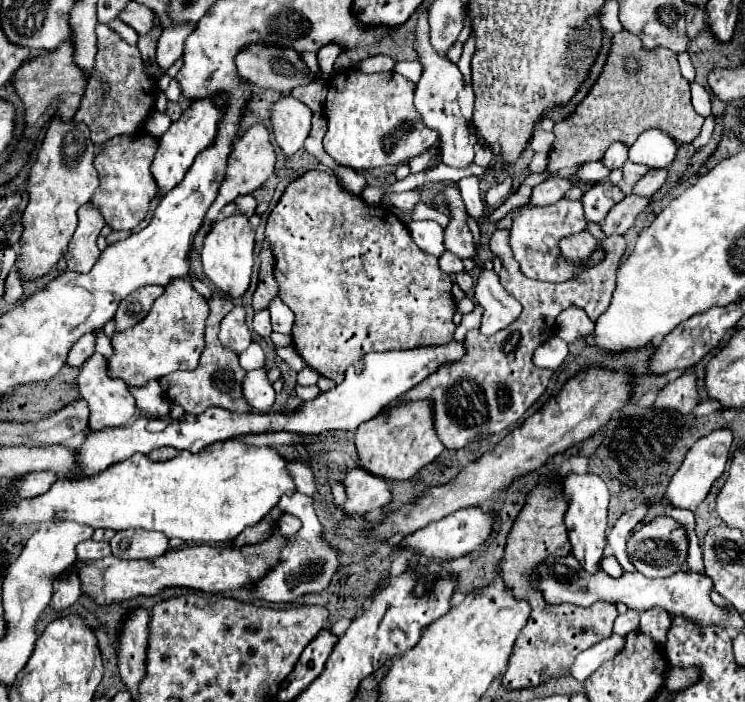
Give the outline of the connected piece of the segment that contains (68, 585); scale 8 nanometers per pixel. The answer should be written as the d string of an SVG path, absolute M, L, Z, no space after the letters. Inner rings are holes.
M69 575L63 581L57 581L57 585L53 585L53 597L49 607L53 611L65 611L67 607L71 607L77 599L81 597L81 585L77 575Z

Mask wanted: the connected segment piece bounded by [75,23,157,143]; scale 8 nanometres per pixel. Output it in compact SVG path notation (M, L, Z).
M101 23L97 25L97 47L99 51L95 69L99 69L99 75L107 79L109 91L107 97L99 97L99 85L95 85L95 81L89 81L79 111L75 113L75 121L89 125L91 139L95 143L109 141L115 135L131 135L139 131L145 119L153 113L153 101L157 95L157 83L143 73L143 61L137 47L127 45L115 31Z

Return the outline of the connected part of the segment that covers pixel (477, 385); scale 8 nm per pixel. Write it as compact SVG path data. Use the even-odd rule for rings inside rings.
M495 231L491 237L491 251L503 259L503 269L499 273L499 281L507 293L511 293L519 303L523 305L521 315L517 321L513 321L509 327L501 329L499 333L485 337L479 329L473 329L465 335L465 355L457 361L443 363L435 373L425 377L419 385L409 389L405 395L401 395L397 401L389 403L385 411L389 411L395 405L407 403L407 401L419 401L429 399L433 405L433 427L437 437L447 449L463 449L471 441L501 433L507 427L515 425L527 409L543 395L547 389L547 383L553 375L551 369L535 367L531 357L537 345L547 341L547 337L553 335L553 323L555 317L571 307L577 305L587 311L591 321L595 321L609 305L611 293L615 289L615 271L627 251L627 243L623 235L611 235L605 241L597 241L589 231L565 237L561 243L563 255L569 261L581 263L583 259L591 257L591 253L597 247L605 249L605 259L589 269L583 269L575 281L565 283L543 283L527 279L519 273L519 267L515 265L515 259L511 257L511 249L507 245L507 231Z

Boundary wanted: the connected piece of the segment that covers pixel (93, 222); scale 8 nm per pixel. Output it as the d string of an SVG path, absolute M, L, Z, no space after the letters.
M85 203L79 211L79 225L75 229L75 235L65 251L65 261L69 271L77 273L87 273L95 261L99 259L99 249L97 249L97 235L105 227L105 219L101 211L89 203Z

